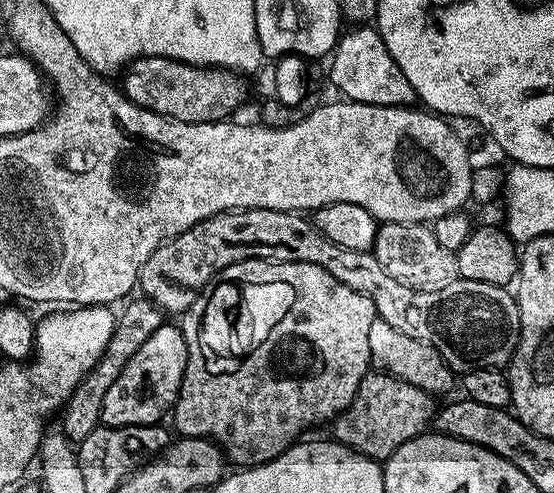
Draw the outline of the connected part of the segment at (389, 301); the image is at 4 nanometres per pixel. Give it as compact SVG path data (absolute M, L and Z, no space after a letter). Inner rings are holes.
M236 209L230 213L213 215L201 223L189 227L189 231L185 231L181 235L169 239L165 244L159 245L157 251L153 251L153 255L149 255L149 259L145 259L145 263L139 272L138 292L146 297L148 301L152 301L158 309L162 309L164 314L171 315L171 313L176 313L176 315L182 315L195 302L197 291L202 291L206 285L210 285L216 273L220 273L222 269L229 267L233 263L241 263L242 261L300 261L301 263L313 263L317 267L329 271L329 275L333 275L333 279L337 279L337 283L345 283L345 287L353 287L353 291L361 291L361 295L373 299L373 307L378 320L389 323L389 327L397 327L397 331L401 331L405 335L409 335L413 339L433 347L442 355L445 363L456 374L462 375L474 369L497 369L506 366L510 362L511 356L515 353L515 348L519 342L519 302L516 294L510 288L502 285L490 285L489 283L473 283L472 281L460 279L449 283L449 287L441 287L441 291L417 291L416 289L410 289L405 287L405 283L397 283L397 279L392 279L391 276L385 275L385 270L381 268L381 263L377 263L374 252L349 251L349 247L337 247L337 243L333 243L329 239L325 239L325 235L321 235L321 231L315 225L314 220L307 218L306 221L303 217L306 216L302 212L285 209Z

